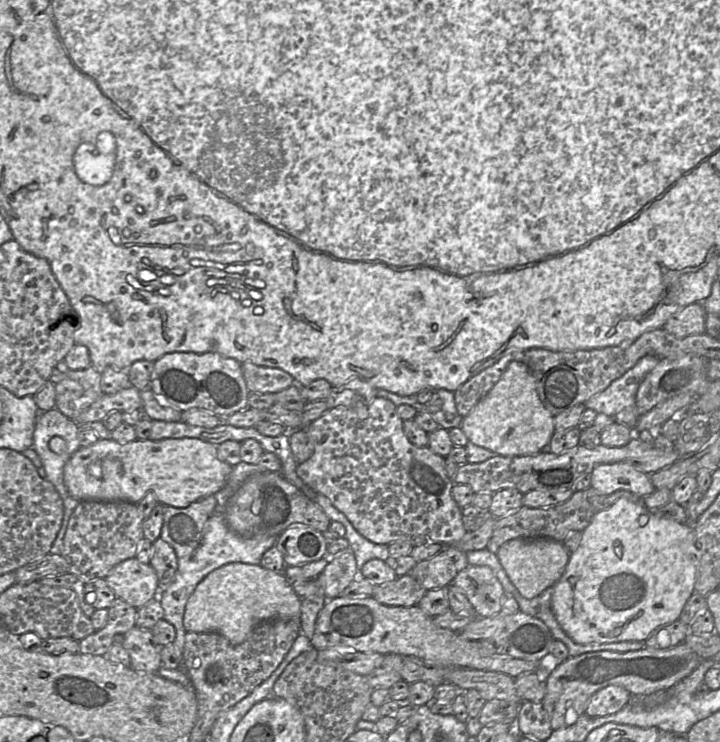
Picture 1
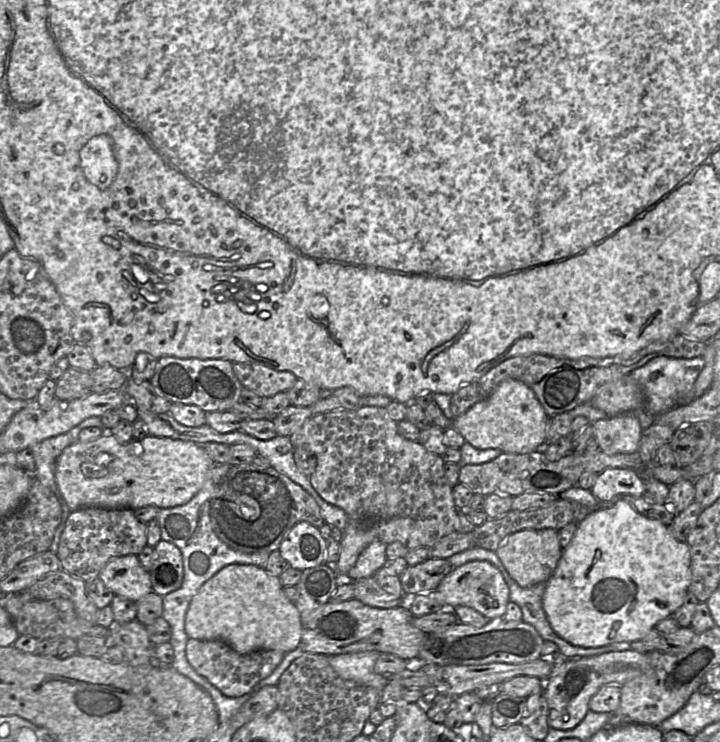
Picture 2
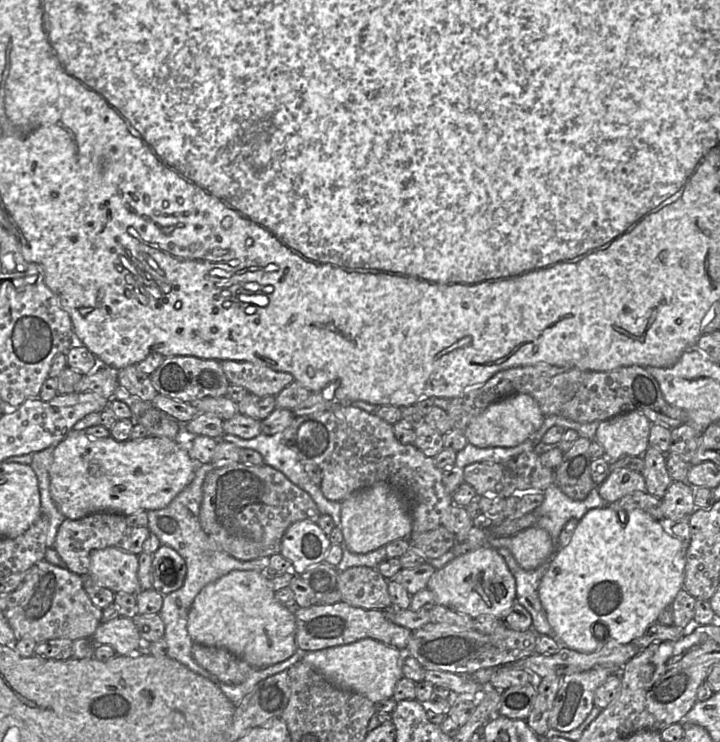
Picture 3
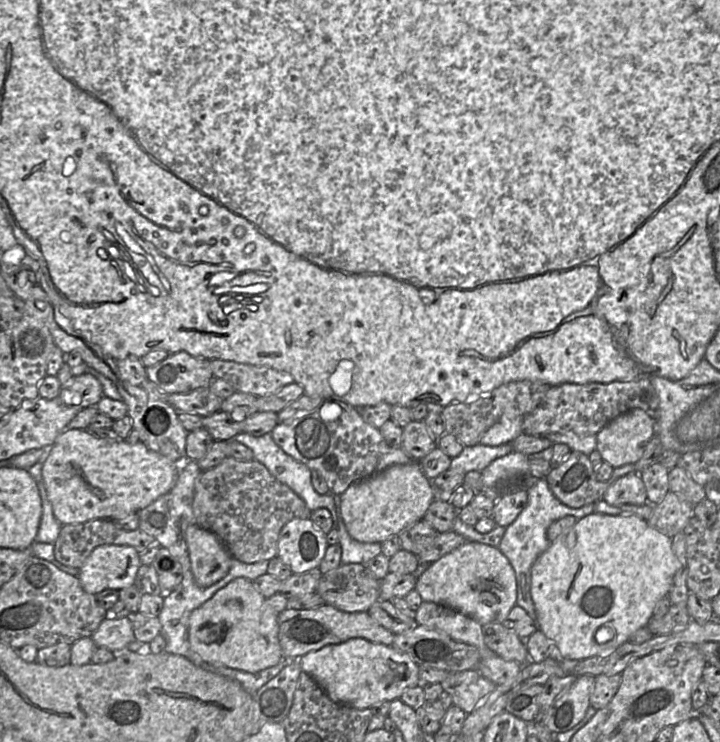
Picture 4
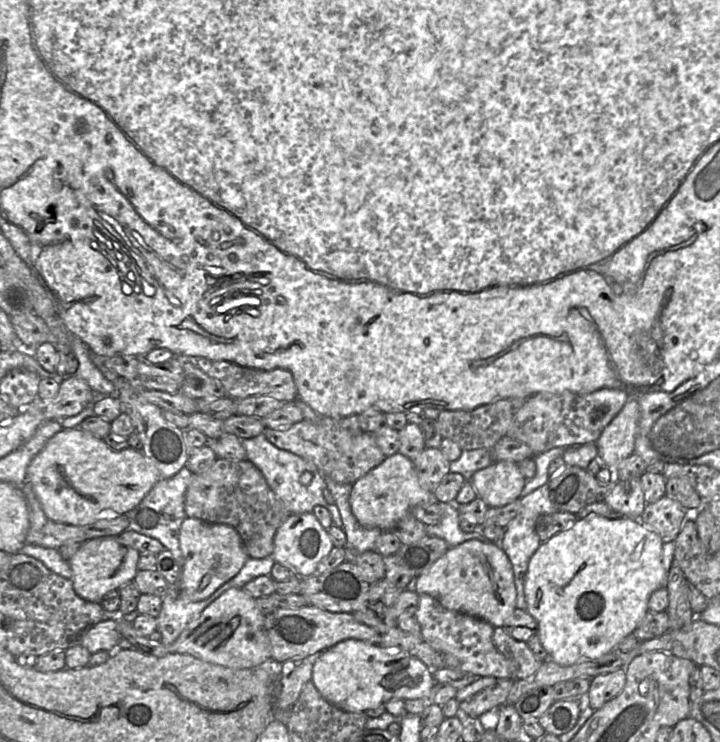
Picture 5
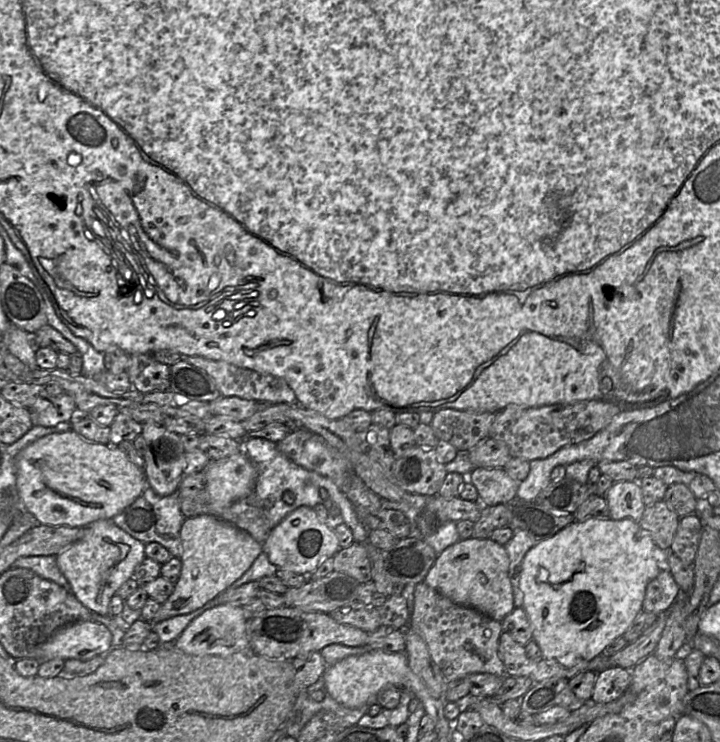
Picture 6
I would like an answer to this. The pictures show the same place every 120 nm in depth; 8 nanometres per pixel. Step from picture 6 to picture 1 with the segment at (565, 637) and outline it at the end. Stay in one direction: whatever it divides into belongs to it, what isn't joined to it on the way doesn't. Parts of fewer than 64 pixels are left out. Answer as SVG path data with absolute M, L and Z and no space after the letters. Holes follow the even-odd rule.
M621 497L607 509L596 513L589 525L583 530L579 547L570 554L563 575L553 586L554 591L551 599L552 611L562 630L578 644L607 644L625 641L644 643L654 629L679 619L686 602L694 593L699 560L700 553L696 547L693 524L679 523L672 519L659 517L652 513L641 501L632 501Z

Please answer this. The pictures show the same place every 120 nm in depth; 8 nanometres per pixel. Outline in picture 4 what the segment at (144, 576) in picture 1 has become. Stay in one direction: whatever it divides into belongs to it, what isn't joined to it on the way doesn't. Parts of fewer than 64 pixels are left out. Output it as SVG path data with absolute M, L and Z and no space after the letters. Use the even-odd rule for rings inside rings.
M104 544L96 547L79 568L83 590L95 595L105 589L121 590L134 585L140 554L131 546Z

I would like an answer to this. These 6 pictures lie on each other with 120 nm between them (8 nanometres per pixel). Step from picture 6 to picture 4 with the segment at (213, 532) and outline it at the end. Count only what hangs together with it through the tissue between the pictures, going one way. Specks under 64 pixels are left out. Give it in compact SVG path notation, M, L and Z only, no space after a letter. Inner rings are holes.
M192 524L185 531L185 540L198 586L211 586L226 576L232 556L214 533Z

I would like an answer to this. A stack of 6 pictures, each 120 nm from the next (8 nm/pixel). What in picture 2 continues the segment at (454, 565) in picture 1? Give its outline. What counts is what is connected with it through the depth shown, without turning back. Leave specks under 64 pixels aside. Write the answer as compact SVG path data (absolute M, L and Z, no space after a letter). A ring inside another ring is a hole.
M429 558L417 565L408 566L400 575L404 596L410 599L416 594L436 590L452 570L452 565L444 558Z

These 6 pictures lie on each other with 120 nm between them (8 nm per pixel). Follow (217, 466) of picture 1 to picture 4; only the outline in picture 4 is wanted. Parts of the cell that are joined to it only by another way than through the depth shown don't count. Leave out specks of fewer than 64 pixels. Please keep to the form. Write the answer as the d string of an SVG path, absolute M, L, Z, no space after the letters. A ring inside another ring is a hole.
M65 428L56 438L52 449L45 458L42 467L42 476L49 501L52 504L53 513L56 519L62 524L79 524L94 519L122 519L129 514L136 513L139 510L147 507L160 496L166 494L173 487L178 474L178 465L168 459L167 457L151 450L142 441L139 443L129 443L126 440L104 440L96 437L91 431L87 429L67 429Z

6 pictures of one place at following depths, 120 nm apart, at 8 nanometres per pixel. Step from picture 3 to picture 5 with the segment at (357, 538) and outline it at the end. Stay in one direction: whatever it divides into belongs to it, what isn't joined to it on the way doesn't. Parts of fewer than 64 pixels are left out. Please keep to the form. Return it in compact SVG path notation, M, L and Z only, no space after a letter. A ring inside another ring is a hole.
M399 452L384 459L375 468L352 484L349 504L354 517L366 528L390 530L400 519L410 514L413 507L439 502L432 492L423 489L411 459Z

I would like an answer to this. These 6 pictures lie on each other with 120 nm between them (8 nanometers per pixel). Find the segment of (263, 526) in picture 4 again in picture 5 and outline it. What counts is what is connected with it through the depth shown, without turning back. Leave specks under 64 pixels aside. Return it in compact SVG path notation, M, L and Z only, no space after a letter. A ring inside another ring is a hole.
M217 458L204 472L192 474L185 494L184 511L186 517L235 528L249 558L254 559L272 554L276 530L290 516L269 488L261 471L247 459Z

